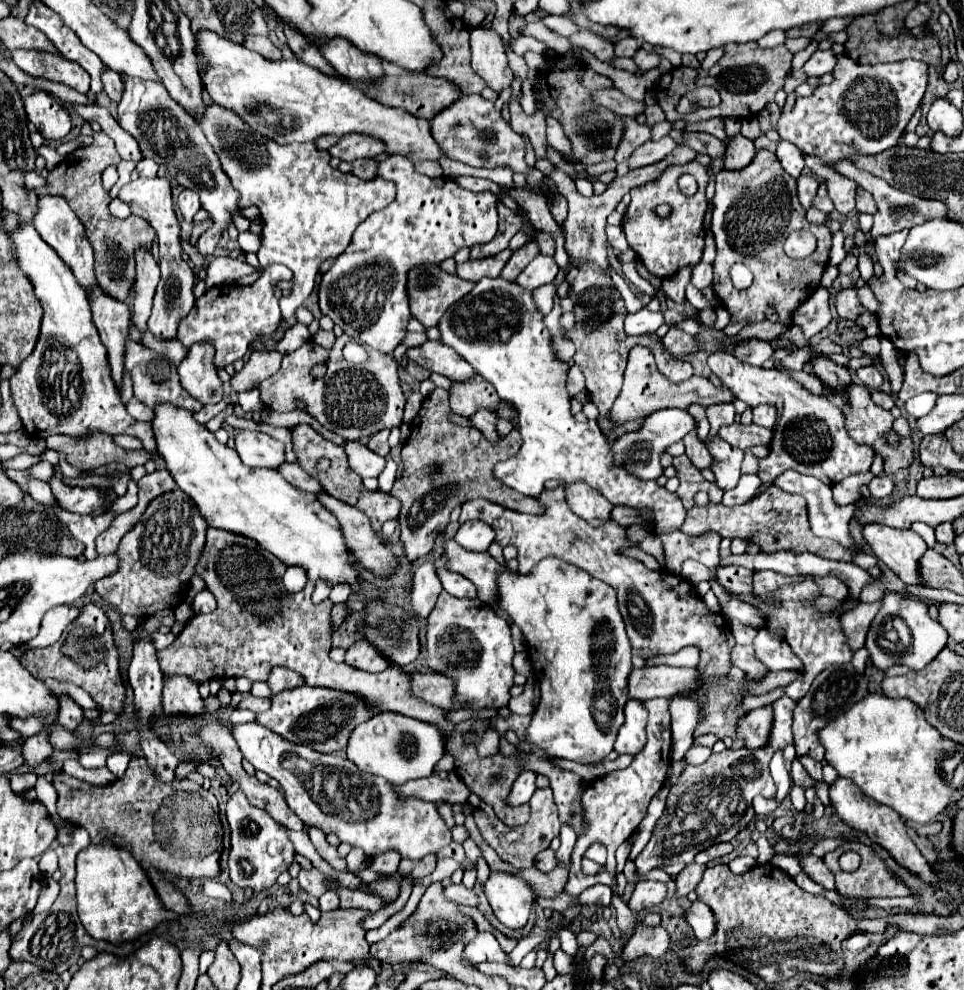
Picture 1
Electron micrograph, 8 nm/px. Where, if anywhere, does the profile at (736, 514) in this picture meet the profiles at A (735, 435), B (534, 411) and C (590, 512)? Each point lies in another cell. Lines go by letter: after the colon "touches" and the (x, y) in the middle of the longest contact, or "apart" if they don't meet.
A: apart
B: touches (683, 520)
C: apart

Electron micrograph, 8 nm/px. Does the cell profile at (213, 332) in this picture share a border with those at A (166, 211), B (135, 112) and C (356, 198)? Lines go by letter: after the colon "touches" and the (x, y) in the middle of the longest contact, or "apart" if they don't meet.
A: touches (184, 317)
B: apart
C: touches (284, 265)

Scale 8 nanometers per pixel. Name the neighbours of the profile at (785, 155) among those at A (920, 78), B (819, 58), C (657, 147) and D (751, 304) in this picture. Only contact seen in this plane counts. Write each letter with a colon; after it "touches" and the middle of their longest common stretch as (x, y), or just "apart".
A: touches (793, 144)
B: apart
C: apart
D: touches (783, 168)

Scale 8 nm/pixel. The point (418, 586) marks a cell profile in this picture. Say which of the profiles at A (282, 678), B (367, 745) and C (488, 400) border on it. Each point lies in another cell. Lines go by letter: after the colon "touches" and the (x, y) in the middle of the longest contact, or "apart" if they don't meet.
A: apart
B: apart
C: apart

